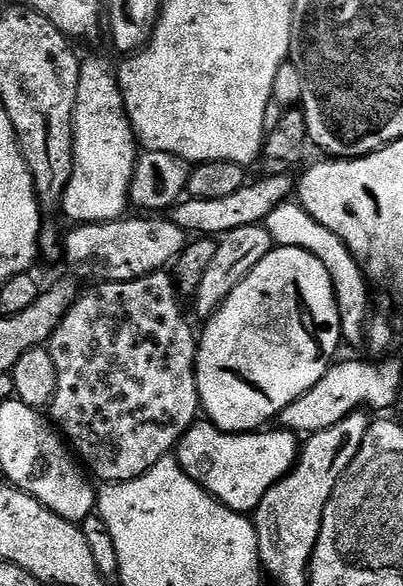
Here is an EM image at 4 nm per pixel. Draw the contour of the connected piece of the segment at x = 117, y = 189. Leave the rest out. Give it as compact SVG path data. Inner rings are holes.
M103 54L84 57L80 61L77 104L74 105L73 116L73 142L73 172L63 194L62 213L65 212L71 218L70 221L77 224L115 222L124 217L130 205L132 174L139 155L139 145L131 122L127 118L116 65Z

